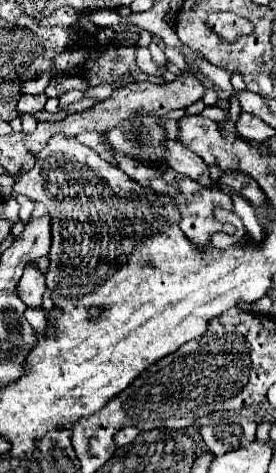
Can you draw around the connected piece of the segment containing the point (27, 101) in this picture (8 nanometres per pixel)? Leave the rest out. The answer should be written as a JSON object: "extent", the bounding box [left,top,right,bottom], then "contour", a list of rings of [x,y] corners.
{"extent":[16,94,46,114],"contour":[[[22,94],[20,100],[18,100],[18,104],[16,104],[16,108],[18,108],[20,114],[24,114],[24,112],[34,114],[34,112],[42,110],[42,102],[46,102],[46,94],[38,94],[38,96]]]}

